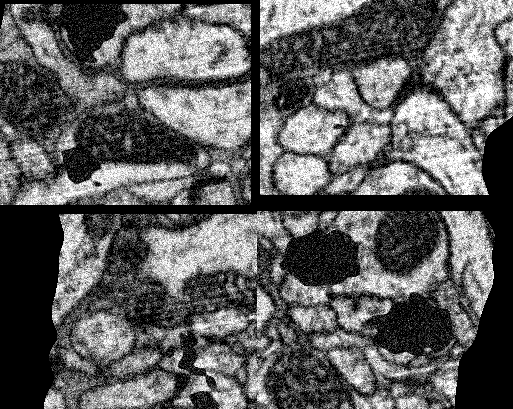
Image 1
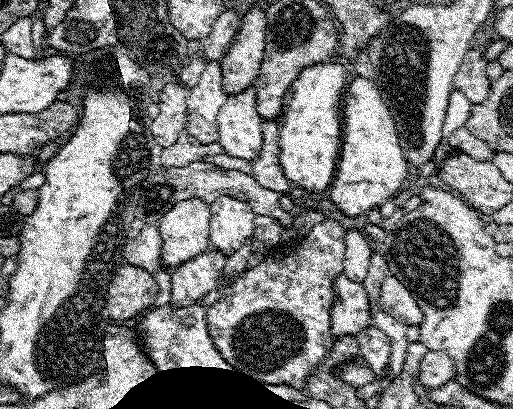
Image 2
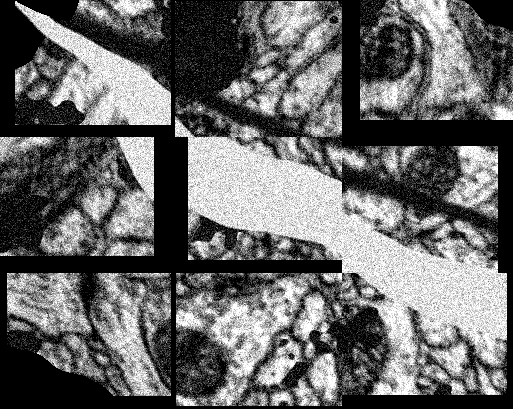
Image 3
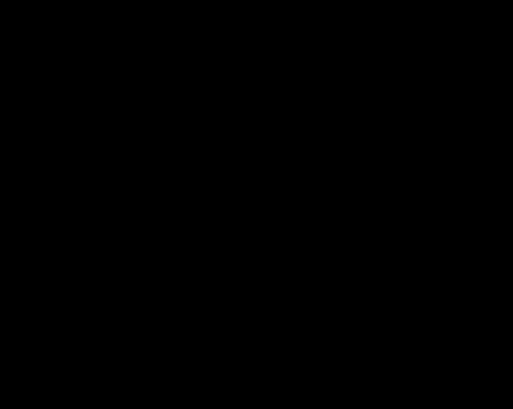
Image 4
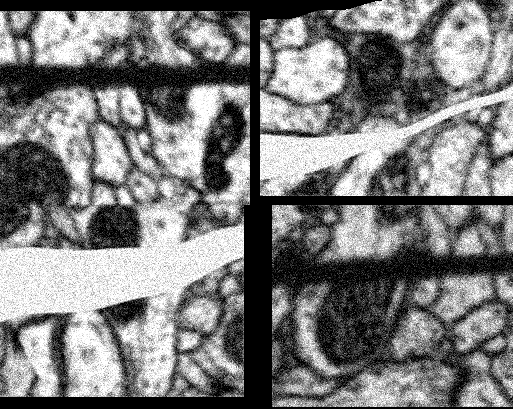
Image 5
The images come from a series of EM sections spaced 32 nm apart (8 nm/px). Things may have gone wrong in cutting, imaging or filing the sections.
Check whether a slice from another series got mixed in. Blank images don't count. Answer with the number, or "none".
none

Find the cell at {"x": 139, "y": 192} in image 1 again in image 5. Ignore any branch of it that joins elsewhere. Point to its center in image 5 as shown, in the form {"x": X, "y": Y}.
{"x": 188, "y": 340}

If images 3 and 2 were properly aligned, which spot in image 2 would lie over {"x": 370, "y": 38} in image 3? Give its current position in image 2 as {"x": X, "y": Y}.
{"x": 269, "y": 28}

